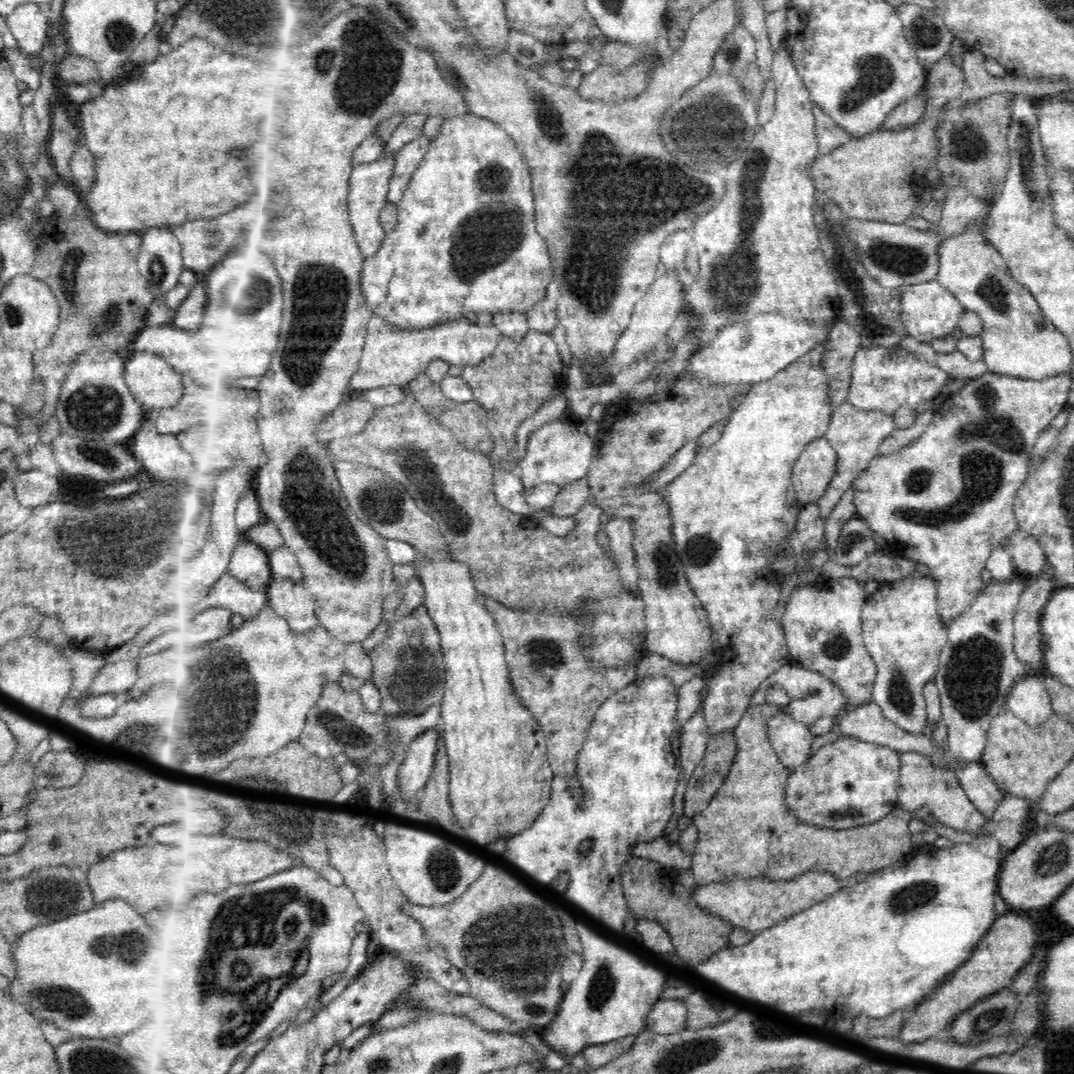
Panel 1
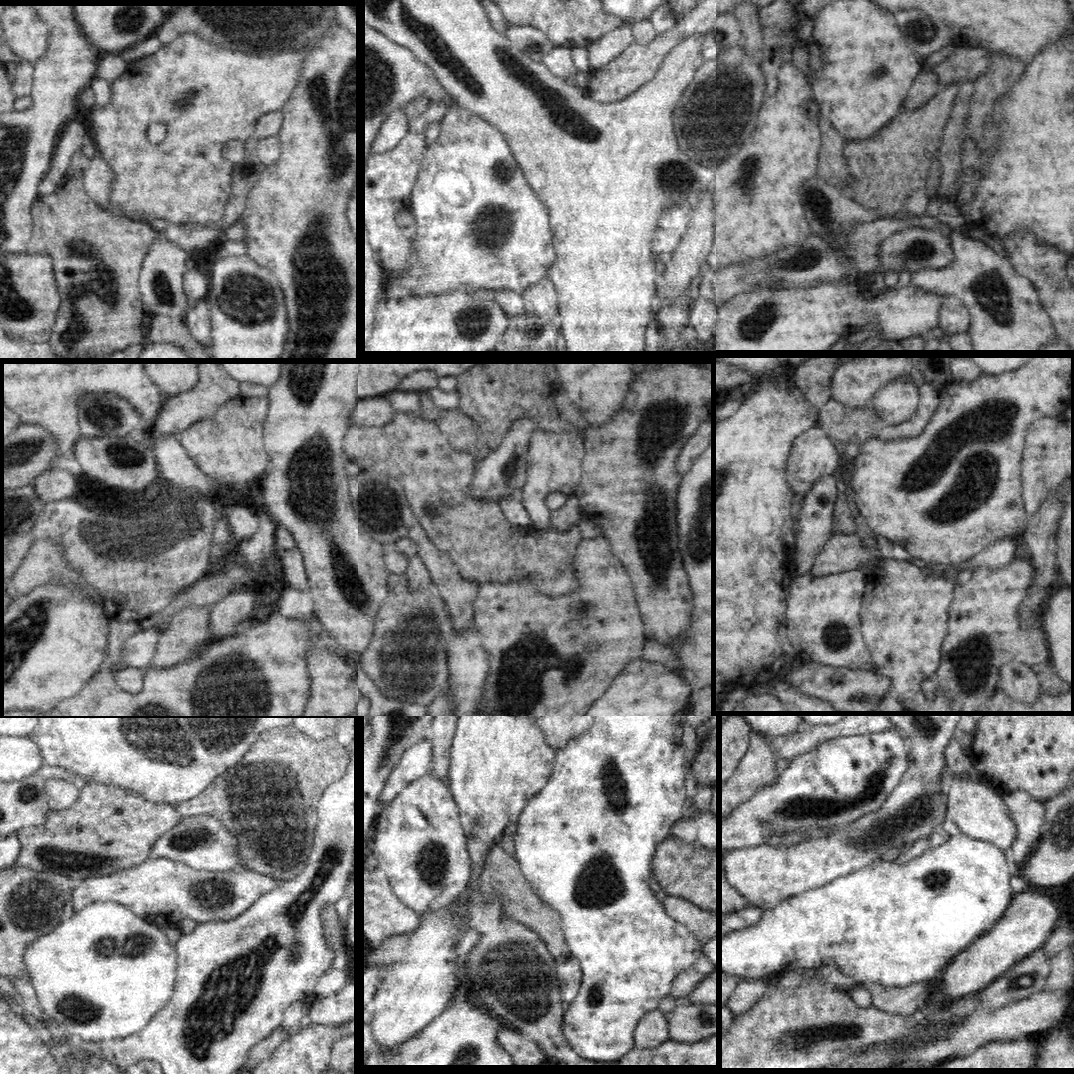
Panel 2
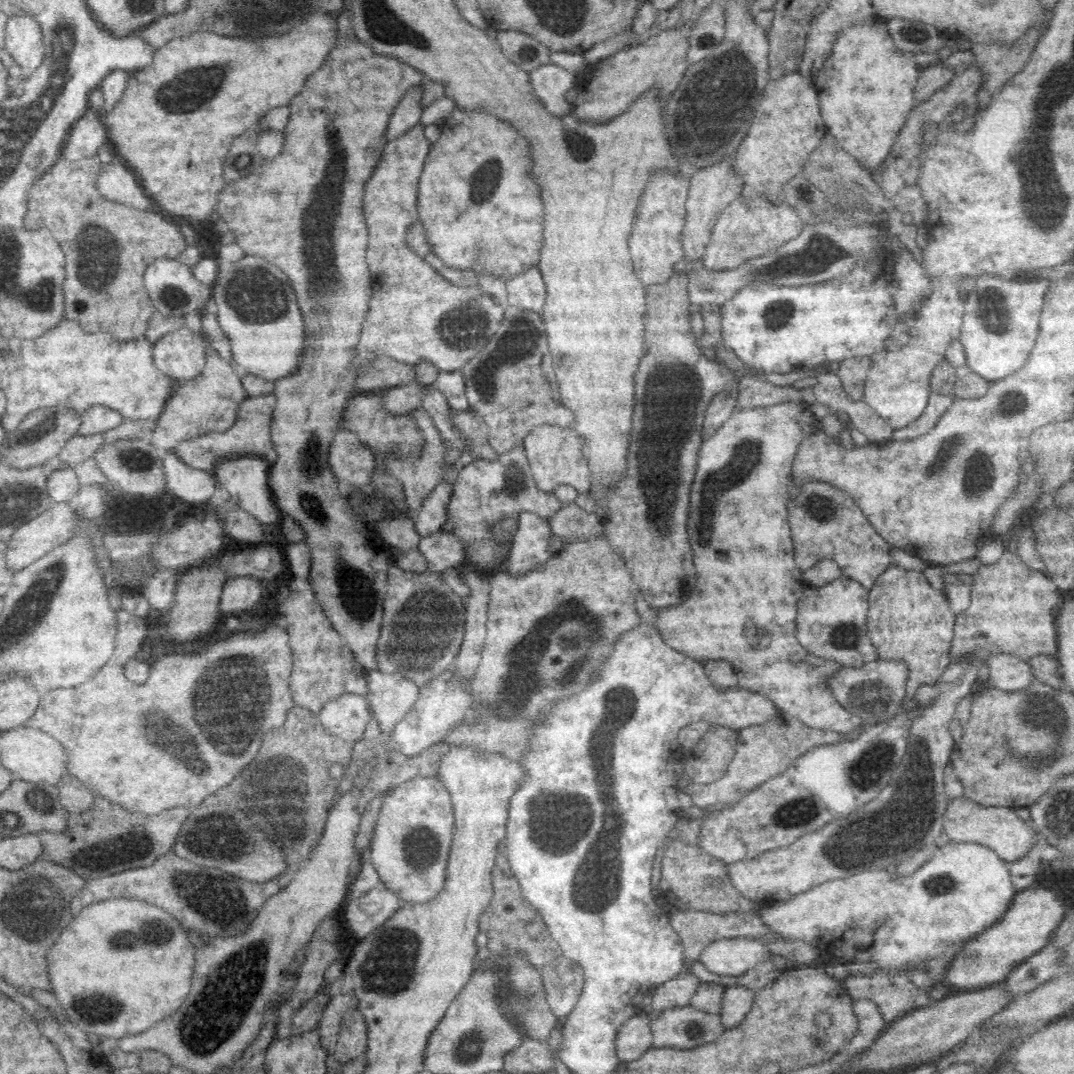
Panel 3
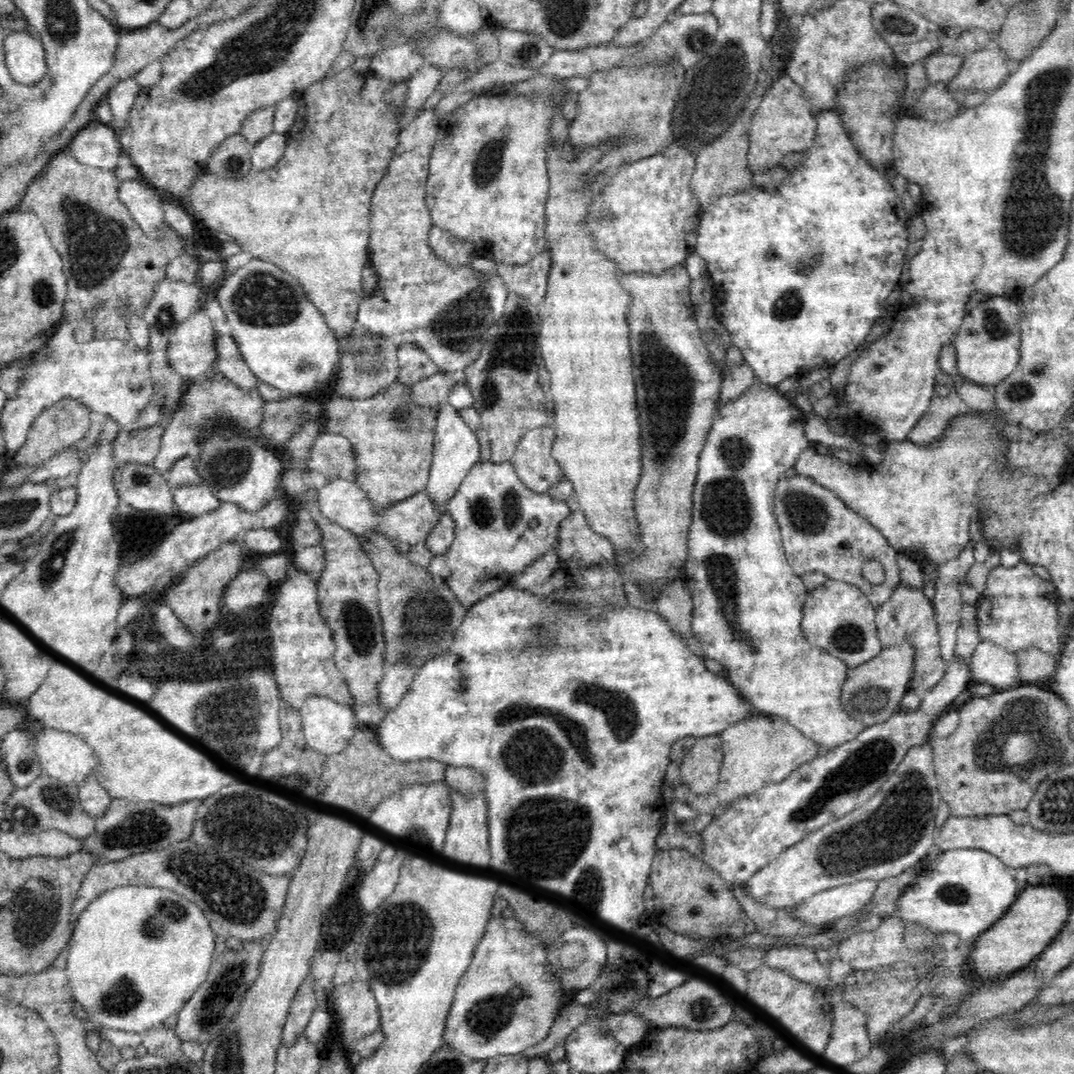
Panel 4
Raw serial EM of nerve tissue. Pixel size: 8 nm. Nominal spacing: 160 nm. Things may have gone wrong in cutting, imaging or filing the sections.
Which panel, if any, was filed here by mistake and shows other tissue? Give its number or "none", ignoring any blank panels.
none

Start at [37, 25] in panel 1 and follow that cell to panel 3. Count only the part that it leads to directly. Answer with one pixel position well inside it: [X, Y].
[24, 37]

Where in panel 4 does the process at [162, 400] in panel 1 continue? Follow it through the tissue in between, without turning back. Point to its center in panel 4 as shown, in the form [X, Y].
[193, 347]

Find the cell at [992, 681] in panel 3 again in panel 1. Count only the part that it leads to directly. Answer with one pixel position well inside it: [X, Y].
[1029, 699]

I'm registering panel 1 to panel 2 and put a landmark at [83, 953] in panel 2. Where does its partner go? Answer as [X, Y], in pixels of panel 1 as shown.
[91, 948]

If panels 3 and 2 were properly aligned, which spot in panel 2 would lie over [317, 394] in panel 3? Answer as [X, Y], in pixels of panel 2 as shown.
[320, 399]

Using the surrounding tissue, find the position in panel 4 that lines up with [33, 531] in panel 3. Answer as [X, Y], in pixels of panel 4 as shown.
[26, 545]

